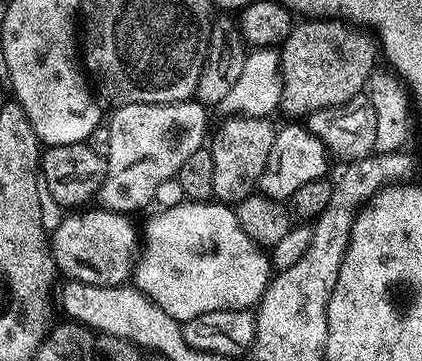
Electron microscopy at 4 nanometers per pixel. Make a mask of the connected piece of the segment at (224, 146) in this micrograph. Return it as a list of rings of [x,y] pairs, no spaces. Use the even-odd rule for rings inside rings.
[[[229,115],[211,137],[208,150],[215,159],[214,198],[230,207],[247,199],[258,188],[263,167],[267,167],[267,155],[271,155],[271,143],[275,143],[277,129],[272,120],[263,117],[243,117]],[[213,141],[213,145],[212,145]]]

